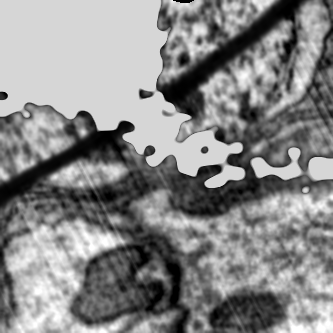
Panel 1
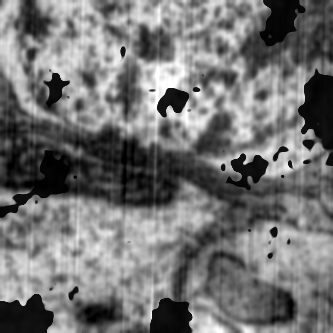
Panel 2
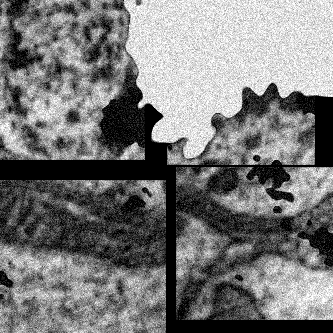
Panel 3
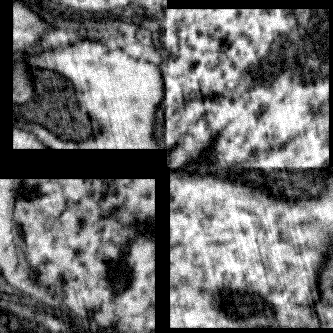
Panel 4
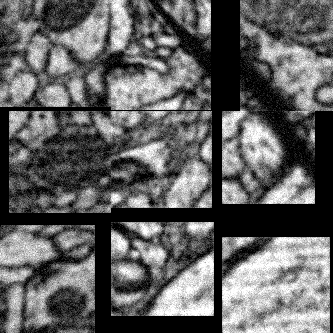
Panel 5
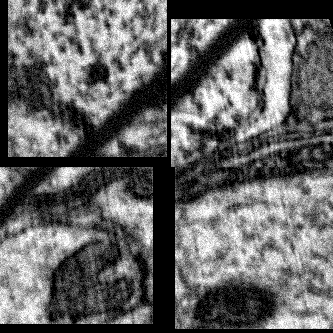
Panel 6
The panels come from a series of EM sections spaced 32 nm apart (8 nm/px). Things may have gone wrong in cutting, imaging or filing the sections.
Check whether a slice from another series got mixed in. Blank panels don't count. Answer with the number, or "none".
5

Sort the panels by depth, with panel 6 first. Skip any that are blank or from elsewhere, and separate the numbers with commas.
6, 1, 4, 3, 2

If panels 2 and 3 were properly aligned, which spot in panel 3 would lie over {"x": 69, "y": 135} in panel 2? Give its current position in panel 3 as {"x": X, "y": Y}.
{"x": 72, "y": 193}

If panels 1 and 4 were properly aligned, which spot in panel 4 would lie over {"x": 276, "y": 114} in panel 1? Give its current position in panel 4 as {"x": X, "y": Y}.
{"x": 29, "y": 294}

